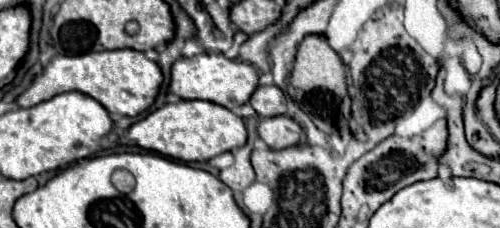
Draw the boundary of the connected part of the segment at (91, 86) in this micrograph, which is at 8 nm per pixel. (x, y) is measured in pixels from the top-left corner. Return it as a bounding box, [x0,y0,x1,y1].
[17,48,163,116]

